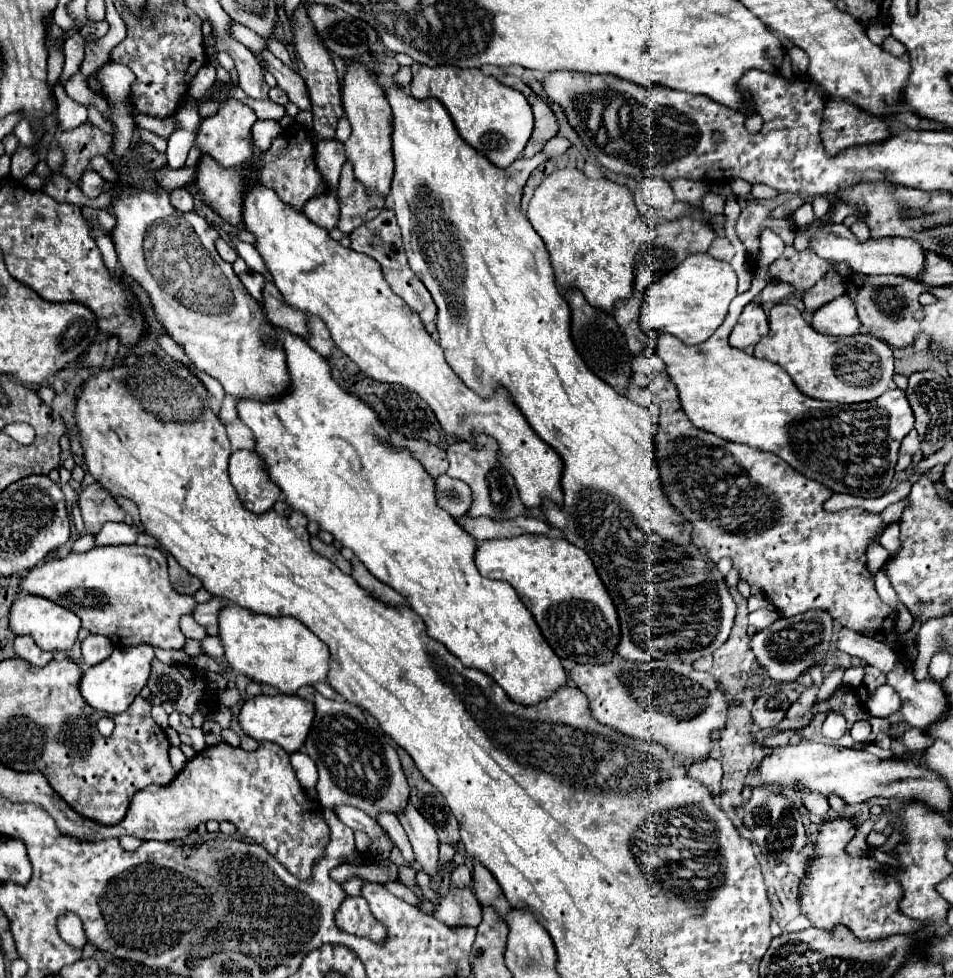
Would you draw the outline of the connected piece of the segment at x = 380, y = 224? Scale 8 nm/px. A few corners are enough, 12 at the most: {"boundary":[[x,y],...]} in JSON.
{"boundary":[[393,209],[357,227],[351,249],[373,257],[423,323],[437,307],[409,269]]}

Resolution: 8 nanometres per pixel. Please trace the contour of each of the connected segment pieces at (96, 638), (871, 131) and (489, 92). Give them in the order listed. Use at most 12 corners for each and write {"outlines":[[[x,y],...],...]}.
{"outlines":[[[103,635],[81,641],[83,661],[97,665],[115,647]],[[829,101],[820,131],[829,157],[891,137],[885,119]],[[421,67],[411,95],[435,97],[495,167],[525,149],[525,95],[479,69]]]}

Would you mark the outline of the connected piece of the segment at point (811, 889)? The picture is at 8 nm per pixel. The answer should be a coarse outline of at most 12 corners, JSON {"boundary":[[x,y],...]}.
{"boundary":[[827,819],[801,881],[801,913],[861,941],[907,935],[903,889],[845,847],[855,825]]}

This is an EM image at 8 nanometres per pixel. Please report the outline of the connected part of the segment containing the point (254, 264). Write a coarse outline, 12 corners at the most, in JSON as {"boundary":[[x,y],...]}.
{"boundary":[[231,235],[235,251],[249,269],[265,273],[263,257],[253,245]]}

